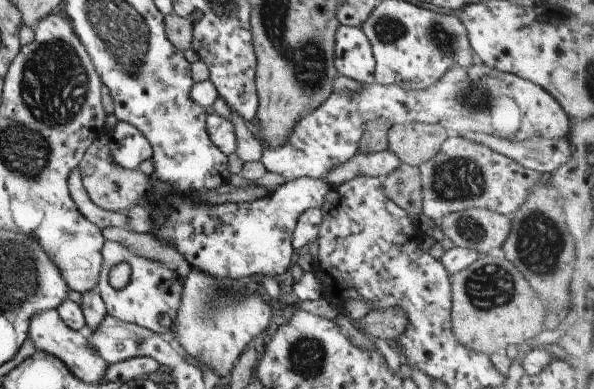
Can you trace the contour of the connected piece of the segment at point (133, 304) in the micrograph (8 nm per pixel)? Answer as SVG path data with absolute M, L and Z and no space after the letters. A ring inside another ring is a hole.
M105 241L101 252L102 267L96 291L103 299L108 314L117 320L135 323L168 337L172 332L171 329L174 328L178 310L180 309L184 285L183 279L163 263L135 256L115 241ZM119 262L127 262L131 266L132 271L127 286L115 290L115 288L109 286L107 274Z

